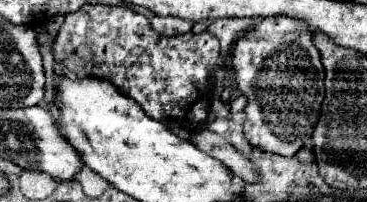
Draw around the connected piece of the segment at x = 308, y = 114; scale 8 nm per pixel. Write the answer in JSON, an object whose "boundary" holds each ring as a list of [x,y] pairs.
{"boundary":[[[263,18],[255,30],[247,30],[235,42],[231,66],[235,70],[235,88],[247,98],[245,140],[261,152],[295,156],[311,138],[325,98],[325,70],[321,54],[313,46],[311,30],[293,18]]]}

